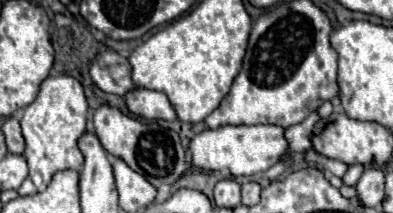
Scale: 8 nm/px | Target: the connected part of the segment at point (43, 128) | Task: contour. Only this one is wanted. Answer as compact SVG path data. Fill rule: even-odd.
M48 76L40 84L40 92L36 100L22 110L20 126L22 126L22 136L26 140L26 150L24 158L28 162L30 174L24 180L24 184L18 188L20 196L26 194L36 194L44 190L52 176L60 170L80 170L84 164L84 156L78 150L78 138L86 130L86 114L88 114L88 104L84 98L82 84L72 78L72 76Z

